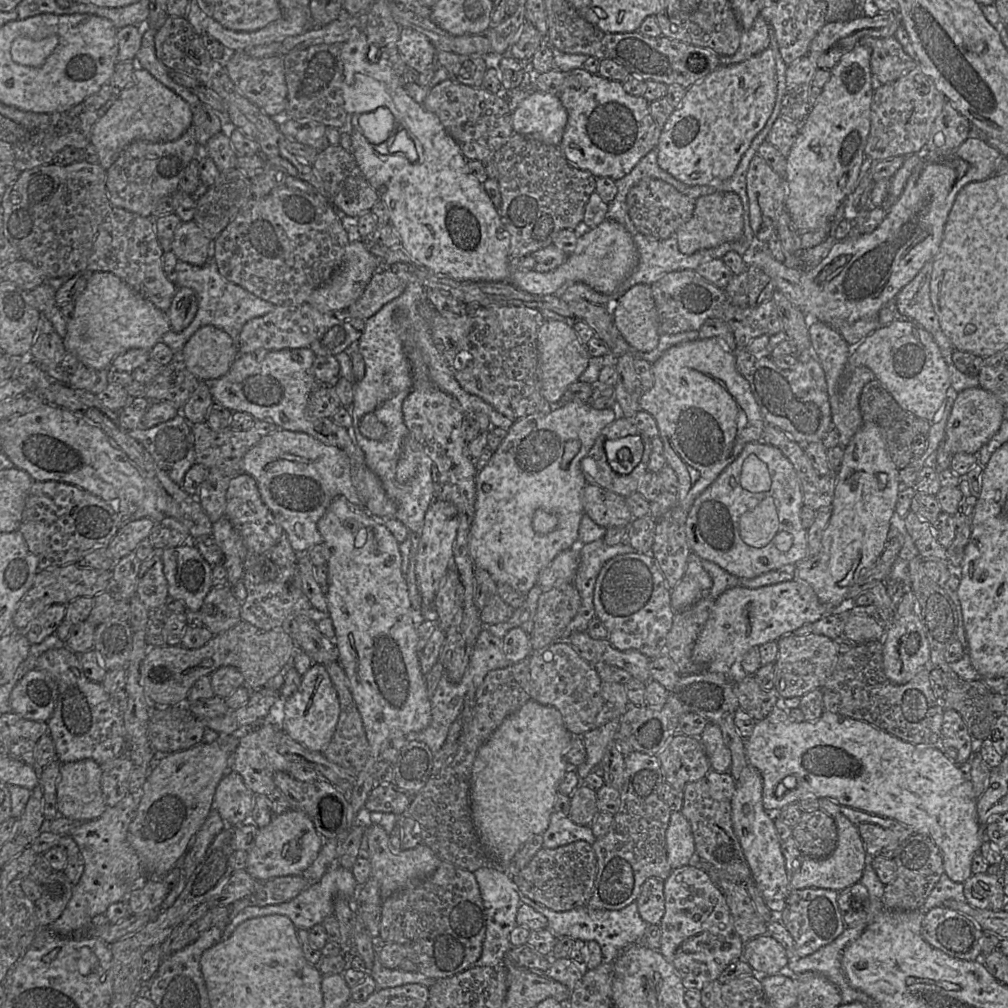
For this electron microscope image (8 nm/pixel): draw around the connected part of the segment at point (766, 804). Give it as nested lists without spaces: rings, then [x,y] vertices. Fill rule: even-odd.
[[[779,698],[772,711],[762,720],[757,721],[752,734],[745,739],[744,748],[748,764],[755,767],[762,776],[763,789],[762,789],[762,802],[764,809],[770,813],[778,813],[785,806],[791,803],[799,803],[801,800],[808,797],[829,798],[837,802],[841,806],[847,806],[854,809],[859,809],[870,814],[878,815],[884,818],[892,818],[903,825],[911,827],[914,834],[927,834],[935,844],[939,847],[942,858],[944,873],[954,882],[964,883],[969,877],[972,876],[971,863],[975,854],[979,853],[980,847],[985,841],[984,825],[981,825],[977,815],[977,801],[975,796],[973,783],[968,775],[966,775],[959,765],[954,763],[940,748],[933,744],[913,744],[905,742],[888,732],[870,724],[863,720],[857,720],[851,717],[843,716],[840,713],[832,713],[824,711],[821,717],[816,721],[793,721],[788,714],[789,710],[783,705],[785,698]],[[787,776],[794,776],[796,778],[796,787],[787,790],[781,797],[775,795],[775,789],[782,783],[782,780]]]

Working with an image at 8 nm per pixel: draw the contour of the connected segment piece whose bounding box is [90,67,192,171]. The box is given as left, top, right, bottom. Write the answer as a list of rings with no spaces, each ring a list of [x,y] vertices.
[[[134,69],[130,85],[92,128],[90,144],[98,154],[98,164],[106,171],[130,143],[137,140],[152,143],[177,140],[192,125],[192,109],[176,93],[154,78],[148,71]]]

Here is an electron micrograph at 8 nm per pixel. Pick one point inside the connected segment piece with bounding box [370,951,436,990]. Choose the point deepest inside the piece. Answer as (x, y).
(385, 978)

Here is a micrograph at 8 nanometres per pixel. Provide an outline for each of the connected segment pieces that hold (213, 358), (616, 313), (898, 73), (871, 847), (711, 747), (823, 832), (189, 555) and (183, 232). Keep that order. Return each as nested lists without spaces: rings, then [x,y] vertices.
[[[205,325],[176,354],[180,354],[187,369],[199,380],[209,381],[226,374],[239,351],[228,333]]]
[[[636,284],[612,305],[613,323],[628,345],[638,352],[651,352],[659,342],[659,324],[650,285]]]
[[[894,36],[887,38],[863,37],[858,44],[870,48],[871,73],[877,85],[894,82],[918,65],[916,59],[904,52]]]
[[[867,822],[861,823],[857,827],[868,856],[894,858],[900,841],[893,832]]]
[[[708,722],[700,735],[700,741],[712,770],[718,773],[728,772],[731,767],[731,753],[724,743],[719,726]]]
[[[821,808],[803,812],[792,835],[802,855],[816,860],[829,857],[838,842],[835,819]]]
[[[190,542],[164,549],[161,559],[168,596],[182,600],[186,611],[199,611],[212,588],[212,566]]]
[[[194,220],[182,222],[174,232],[171,251],[178,260],[202,266],[209,258],[210,240]]]

